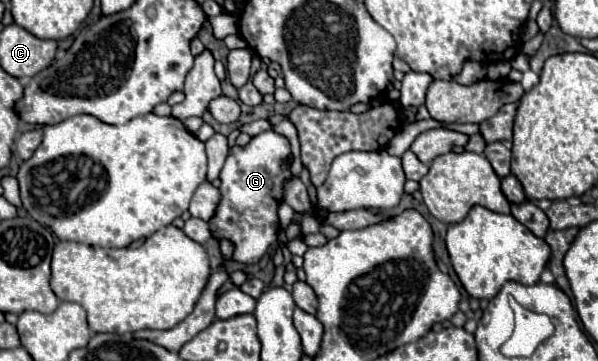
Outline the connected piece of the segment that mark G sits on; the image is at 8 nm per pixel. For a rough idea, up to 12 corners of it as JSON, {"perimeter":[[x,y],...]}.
{"perimeter":[[276,131],[234,145],[220,171],[214,239],[258,263],[278,239],[292,177]]}

